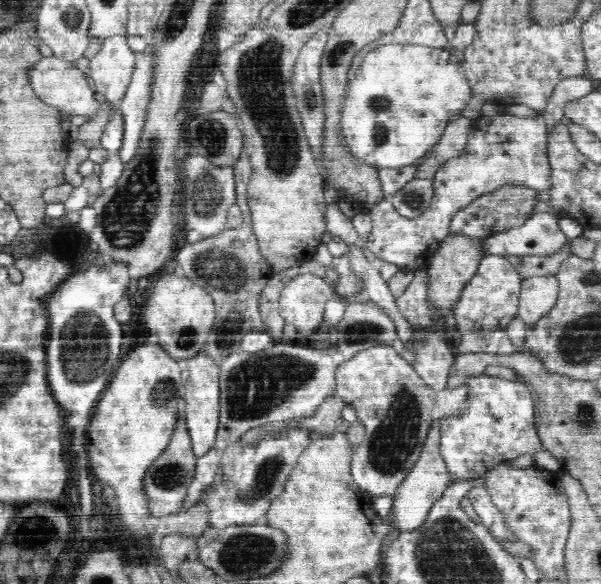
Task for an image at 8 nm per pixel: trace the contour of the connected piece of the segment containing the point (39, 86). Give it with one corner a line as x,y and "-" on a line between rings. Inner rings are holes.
55,57
42,58
33,66
33,70
28,71
28,79
33,92
47,104
57,107
64,116
75,116
76,114
87,119
100,109
100,103
95,99
94,92
87,83
87,79
81,70
78,70
77,62
67,63
55,59

